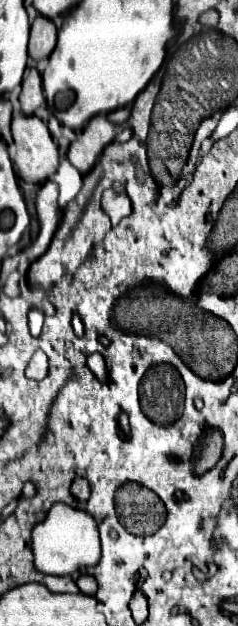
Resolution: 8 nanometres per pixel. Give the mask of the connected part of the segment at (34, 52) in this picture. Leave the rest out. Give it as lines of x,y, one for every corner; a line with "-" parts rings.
37,16
35,22
31,24
31,38
29,38
29,56
33,60
41,60
49,56
55,48
57,42
57,28
53,20
45,16

